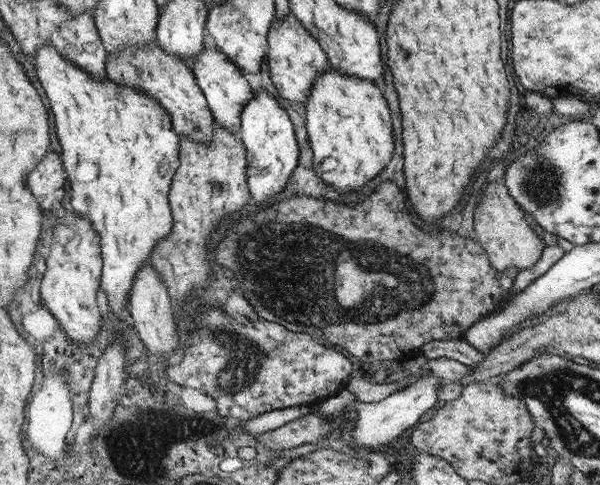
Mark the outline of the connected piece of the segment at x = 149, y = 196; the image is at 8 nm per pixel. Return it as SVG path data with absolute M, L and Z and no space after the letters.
M50 45L38 47L36 77L48 97L50 111L56 121L56 135L60 141L60 159L66 175L66 191L74 213L90 219L94 231L102 239L102 289L110 313L122 319L122 311L130 303L130 289L136 273L154 253L158 241L162 241L174 229L174 217L170 211L170 183L180 167L180 141L172 129L172 119L166 109L146 91L122 85L112 79L94 79L90 73L70 63Z

